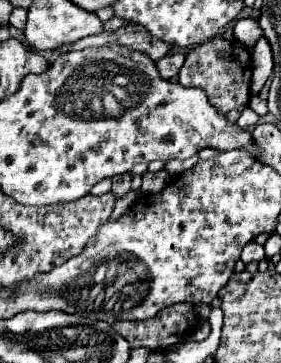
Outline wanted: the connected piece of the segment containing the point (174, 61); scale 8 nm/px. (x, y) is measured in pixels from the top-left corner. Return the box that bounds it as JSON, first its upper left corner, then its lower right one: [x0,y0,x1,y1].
[157,52,185,80]

